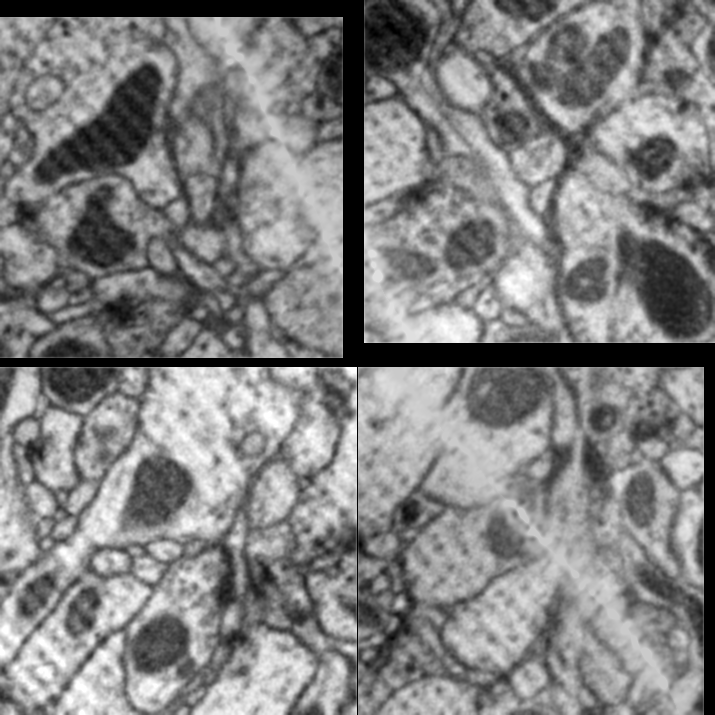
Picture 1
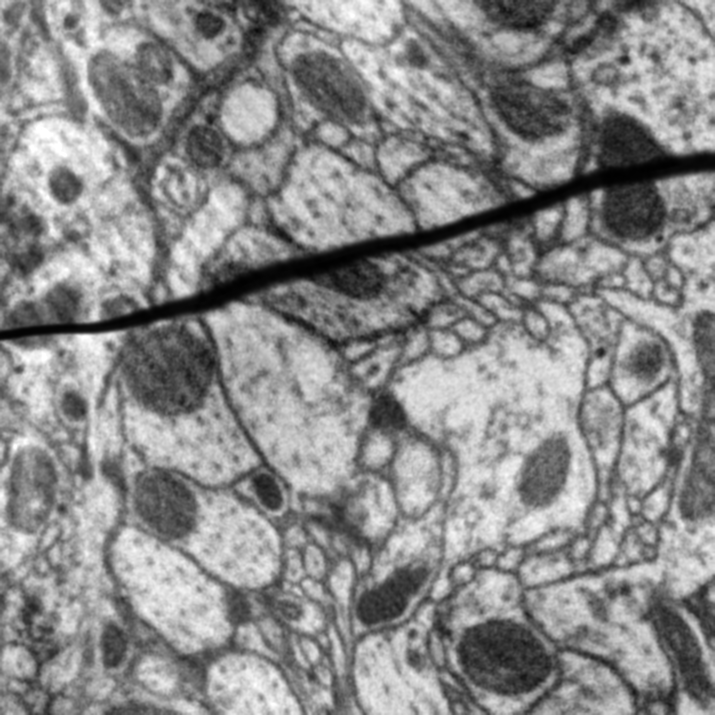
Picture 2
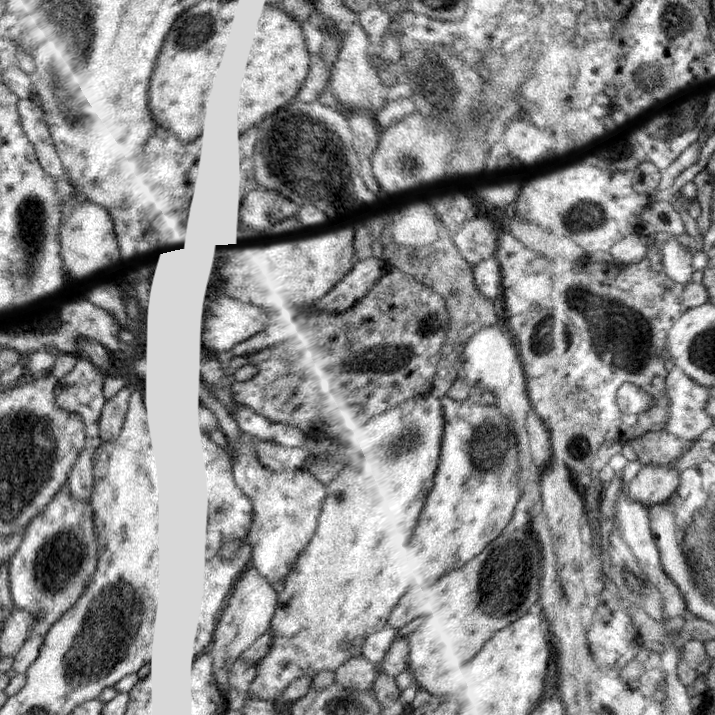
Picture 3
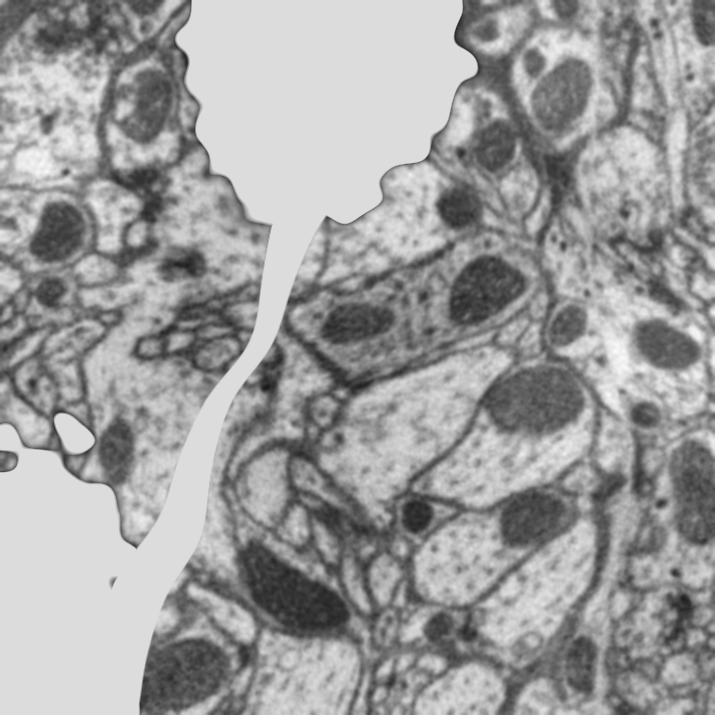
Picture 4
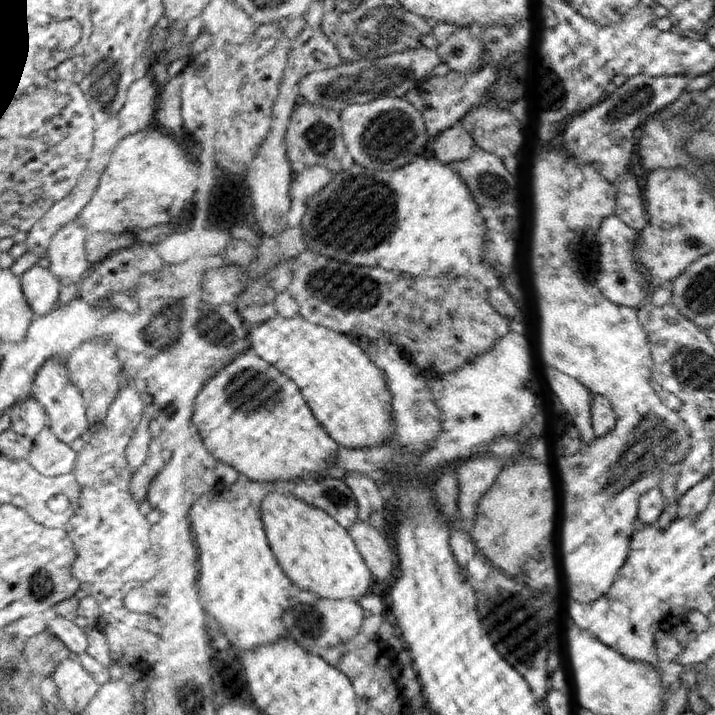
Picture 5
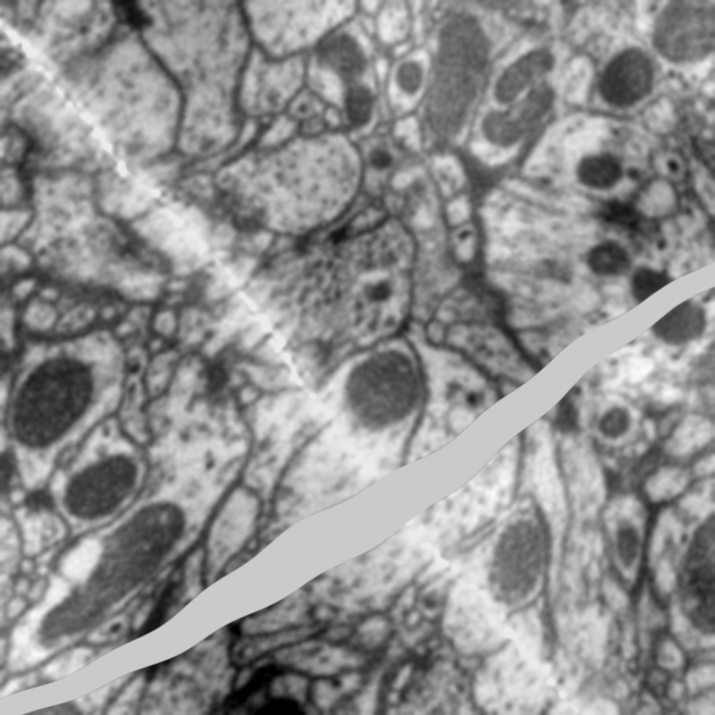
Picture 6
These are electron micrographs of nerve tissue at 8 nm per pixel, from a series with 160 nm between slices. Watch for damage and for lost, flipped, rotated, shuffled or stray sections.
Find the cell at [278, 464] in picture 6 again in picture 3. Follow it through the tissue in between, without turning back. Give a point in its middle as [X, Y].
[286, 505]

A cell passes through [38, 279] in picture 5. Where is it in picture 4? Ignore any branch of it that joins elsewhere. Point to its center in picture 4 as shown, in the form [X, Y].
[708, 286]

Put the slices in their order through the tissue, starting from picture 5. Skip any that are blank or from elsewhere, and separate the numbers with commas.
5, 4, 2, 1, 3, 6

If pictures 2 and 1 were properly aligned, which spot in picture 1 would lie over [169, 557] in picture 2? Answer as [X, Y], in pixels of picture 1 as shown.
[513, 569]

